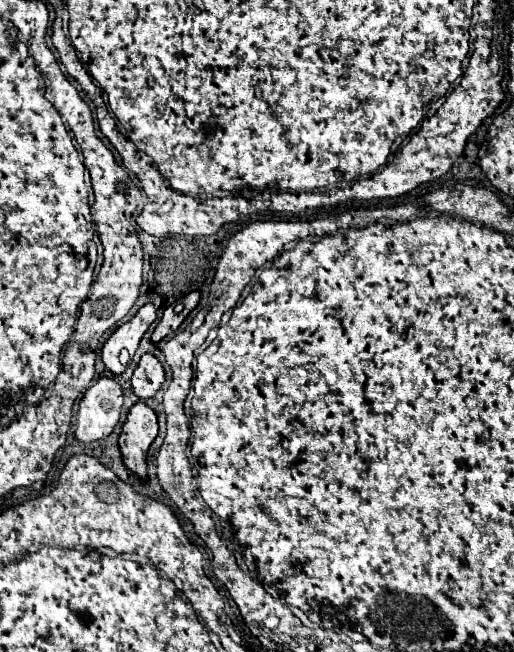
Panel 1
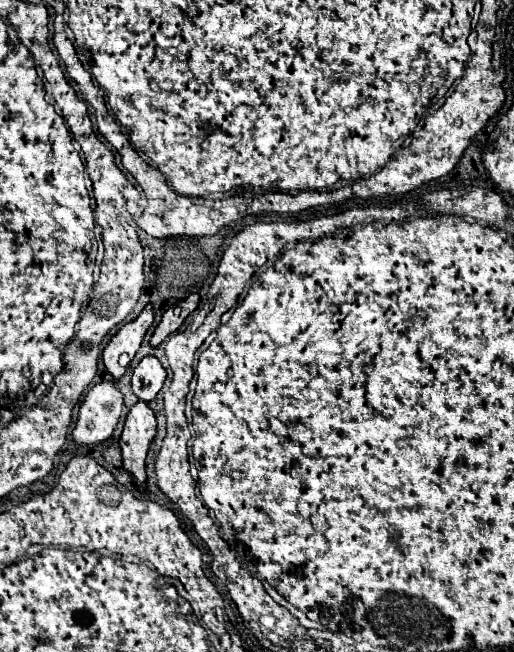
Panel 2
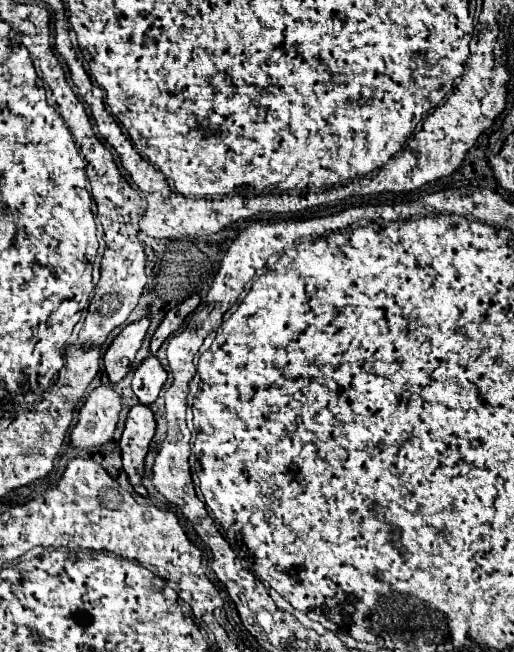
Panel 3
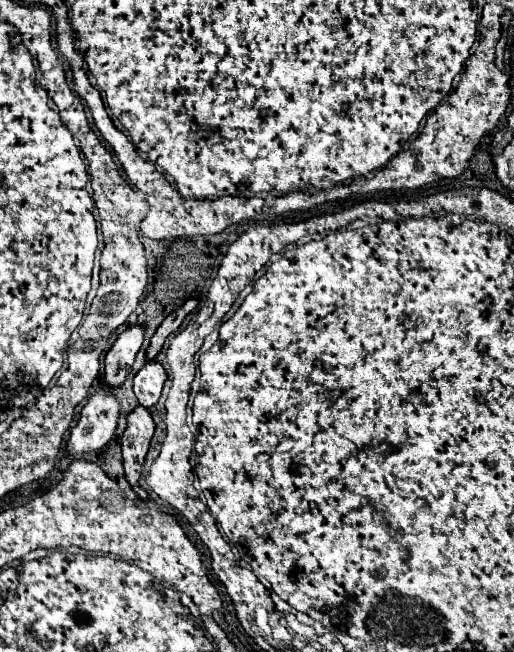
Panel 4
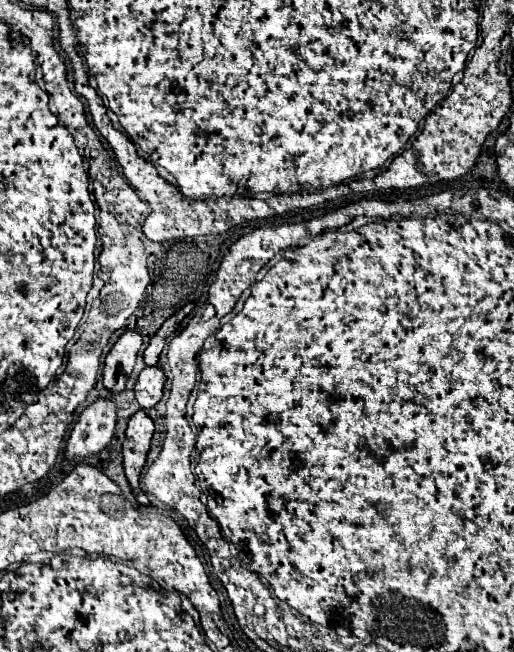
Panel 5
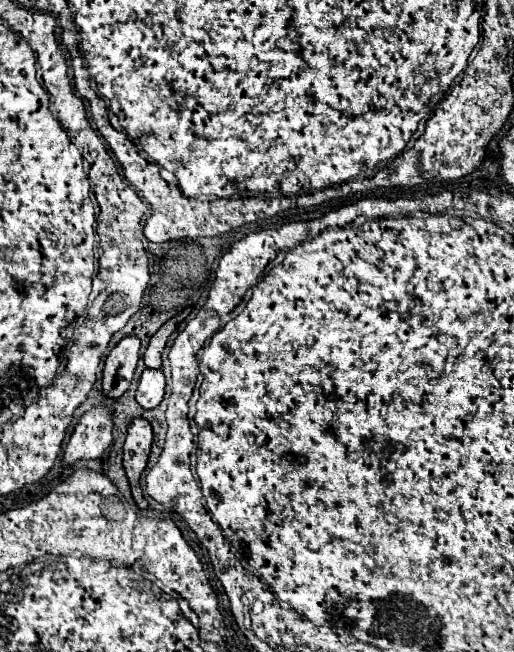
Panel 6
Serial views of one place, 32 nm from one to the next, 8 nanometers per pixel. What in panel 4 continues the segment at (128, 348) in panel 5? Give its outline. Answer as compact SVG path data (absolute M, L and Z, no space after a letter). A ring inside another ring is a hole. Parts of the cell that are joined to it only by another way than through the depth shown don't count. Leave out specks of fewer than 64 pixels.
M134 324L128 326L112 344L112 348L106 352L104 358L104 382L108 386L120 386L124 378L130 374L130 368L134 364L136 352L142 346L146 332L146 324Z

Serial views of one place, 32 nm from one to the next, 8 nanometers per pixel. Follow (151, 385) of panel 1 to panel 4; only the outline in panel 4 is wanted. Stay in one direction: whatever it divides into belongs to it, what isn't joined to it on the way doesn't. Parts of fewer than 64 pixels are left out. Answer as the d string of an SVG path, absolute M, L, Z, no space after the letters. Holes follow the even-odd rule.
M146 360L146 364L134 376L134 394L140 406L150 408L160 398L166 382L166 370L158 360Z

